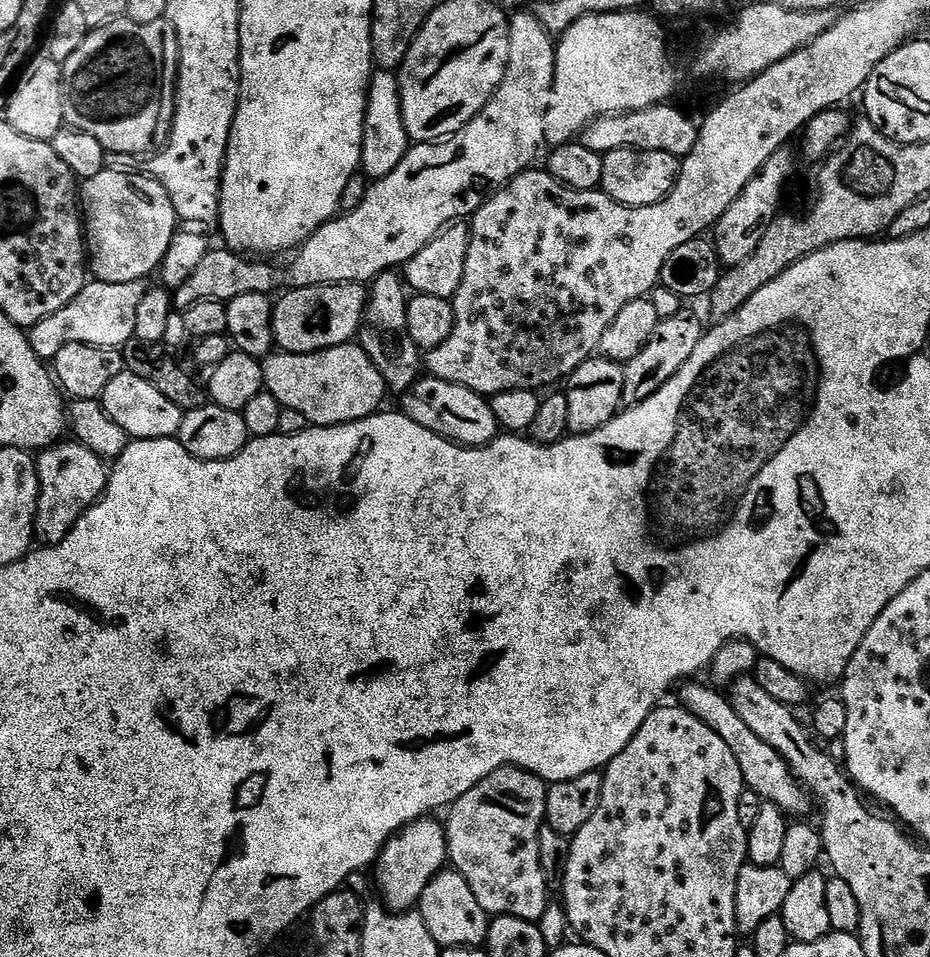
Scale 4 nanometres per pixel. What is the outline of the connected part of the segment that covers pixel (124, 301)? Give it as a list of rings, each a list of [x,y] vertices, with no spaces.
[[[139,280],[125,284],[85,283],[84,289],[66,306],[62,306],[62,310],[50,314],[42,322],[32,325],[28,332],[28,341],[32,344],[34,354],[38,354],[41,360],[50,362],[58,354],[58,350],[62,350],[62,346],[67,344],[89,344],[103,348],[123,349],[124,345],[136,335],[134,318],[138,318],[138,302],[142,302],[145,291],[145,285]]]

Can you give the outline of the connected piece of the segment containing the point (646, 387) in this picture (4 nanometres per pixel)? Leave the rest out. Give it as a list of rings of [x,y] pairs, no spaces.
[[[681,314],[669,320],[661,320],[656,325],[654,334],[650,334],[650,342],[646,342],[646,346],[642,346],[642,350],[632,360],[629,360],[624,368],[623,403],[635,406],[646,402],[646,398],[650,398],[655,392],[662,390],[662,386],[666,386],[666,382],[670,382],[670,378],[674,378],[674,374],[678,374],[678,370],[688,361],[690,354],[694,354],[705,331],[705,325],[700,325],[694,317],[687,316],[687,314]]]

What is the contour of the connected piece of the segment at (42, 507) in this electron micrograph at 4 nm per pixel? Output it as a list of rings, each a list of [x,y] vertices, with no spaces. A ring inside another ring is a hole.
[[[62,442],[39,453],[36,473],[40,483],[40,493],[36,503],[35,539],[44,546],[60,544],[66,538],[66,534],[70,534],[72,527],[103,496],[104,489],[108,487],[109,469],[105,461],[95,456],[83,444]]]

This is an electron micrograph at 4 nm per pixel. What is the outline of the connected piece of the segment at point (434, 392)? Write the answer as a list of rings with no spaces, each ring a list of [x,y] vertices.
[[[421,378],[403,400],[403,411],[411,420],[418,422],[418,426],[426,426],[426,430],[430,430],[435,436],[443,436],[453,444],[466,448],[483,448],[484,445],[492,443],[498,435],[498,425],[491,403],[464,386],[435,378]]]

